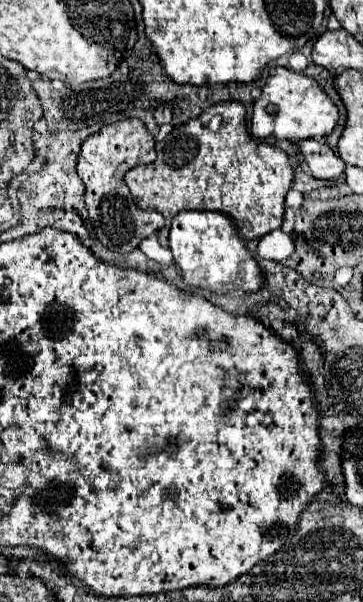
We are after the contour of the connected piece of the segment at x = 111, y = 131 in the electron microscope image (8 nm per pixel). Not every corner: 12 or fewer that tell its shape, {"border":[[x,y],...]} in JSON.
{"border":[[138,118],[88,136],[78,156],[98,240],[128,254],[164,228],[124,174],[156,158]]}

